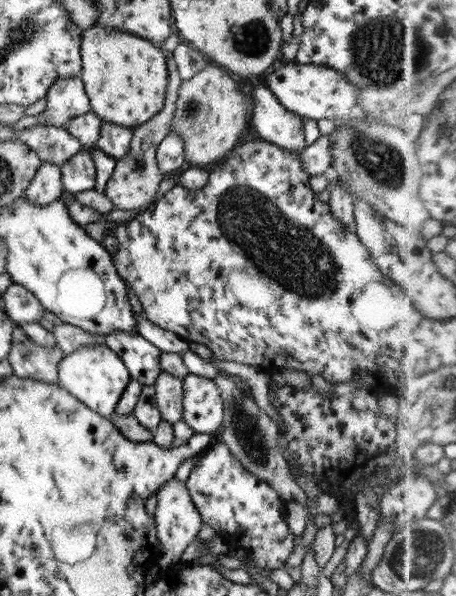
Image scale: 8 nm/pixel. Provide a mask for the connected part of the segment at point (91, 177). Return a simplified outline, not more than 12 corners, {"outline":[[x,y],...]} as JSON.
{"outline":[[91,150],[79,151],[59,167],[66,192],[95,188]]}

